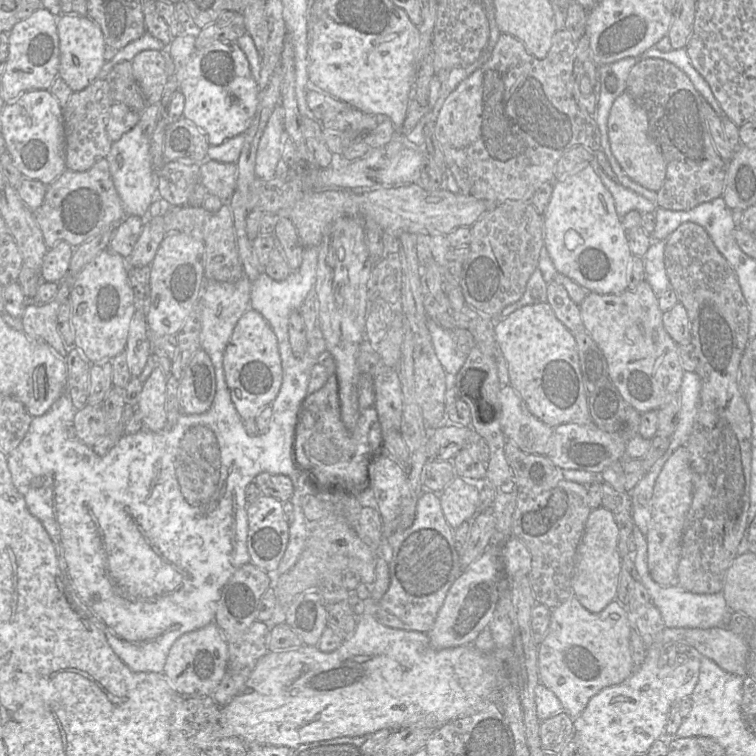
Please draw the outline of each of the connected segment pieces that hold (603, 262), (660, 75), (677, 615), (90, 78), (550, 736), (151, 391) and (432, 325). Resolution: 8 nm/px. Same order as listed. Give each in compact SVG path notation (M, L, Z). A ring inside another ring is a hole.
M592 166L568 175L564 180L553 181L553 192L543 214L544 246L557 272L569 277L588 292L620 294L627 289L630 251L622 219L615 209L612 194L602 183Z
M647 58L630 69L625 92L646 111L650 135L666 163L666 176L657 191L658 205L669 210L690 210L722 196L729 161L724 161L715 149L704 113L704 97L686 73L667 60Z
M637 526L633 527L637 549L633 554L633 561L640 580L647 589L651 602L659 609L664 625L669 628L700 628L708 629L723 626L726 615L730 611L722 591L712 594L697 594L686 591L679 585L662 586L656 583L648 569L647 539Z
M88 16L57 17L60 63L58 77L61 77L73 92L90 85L98 76L105 61L106 44L100 27Z
M565 711L540 722L542 749L546 753L560 754L574 737L574 719Z
M155 367L143 383L136 410L140 413L143 429L158 432L166 427L166 377Z
M426 315L434 352L445 372L456 375L466 360L466 355L456 350L454 330L445 329L429 319Z

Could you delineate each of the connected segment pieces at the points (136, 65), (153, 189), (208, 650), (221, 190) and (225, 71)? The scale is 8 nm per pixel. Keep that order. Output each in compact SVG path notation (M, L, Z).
M144 50L132 59L134 77L147 104L156 104L162 98L168 81L165 60L158 50Z
M138 123L130 131L123 134L119 140L112 143L106 159L126 214L147 218L150 204L158 198L156 171L152 164L150 139L143 134Z
M215 622L205 627L182 634L169 649L162 674L169 681L172 688L179 696L205 697L213 695L213 692L223 679L228 664L228 642Z
M206 159L199 164L199 182L209 194L228 203L236 188L238 169L236 163Z
M191 24L184 26L185 30L169 44L179 90L184 96L183 117L206 135L210 146L220 145L250 126L259 102L258 83L236 41L216 42L198 50L195 40L200 29L193 29Z

